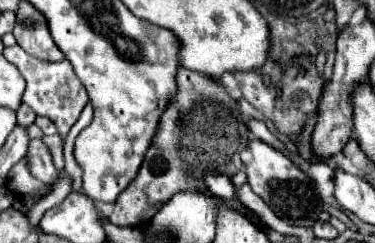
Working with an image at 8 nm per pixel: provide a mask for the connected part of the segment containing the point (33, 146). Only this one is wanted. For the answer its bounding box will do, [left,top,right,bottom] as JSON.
[26,140,58,184]

